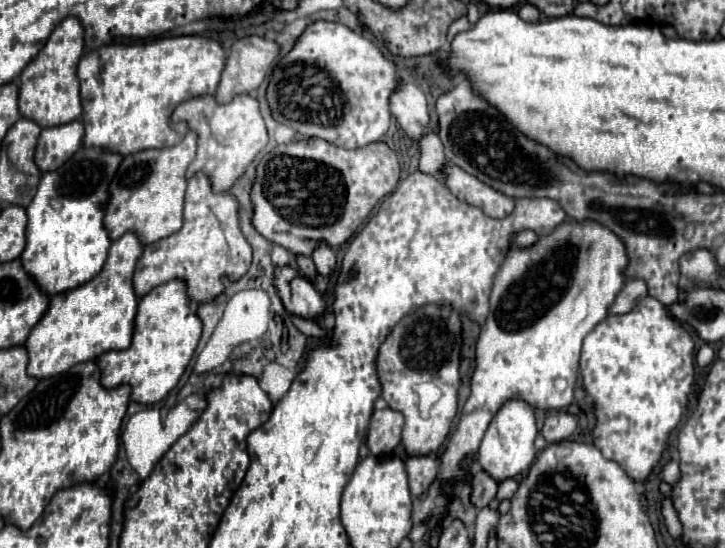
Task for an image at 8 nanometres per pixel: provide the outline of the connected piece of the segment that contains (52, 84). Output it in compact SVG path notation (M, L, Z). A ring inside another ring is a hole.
M65 18L51 34L45 48L27 64L25 72L19 76L19 112L21 116L49 128L53 124L67 124L69 120L79 120L83 114L77 64L85 48L85 32L77 18Z

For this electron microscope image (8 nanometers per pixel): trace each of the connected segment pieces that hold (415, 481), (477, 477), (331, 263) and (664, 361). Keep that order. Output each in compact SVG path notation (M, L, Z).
M419 456L419 458L407 458L405 470L409 476L409 490L413 498L419 498L423 492L429 490L429 486L435 480L437 474L437 460L431 456Z
M477 470L473 474L473 482L471 482L471 502L475 508L485 508L493 498L495 498L495 492L497 492L497 482L485 474L483 470Z
M319 246L317 252L313 252L313 262L317 266L317 272L323 274L323 276L329 276L333 270L335 270L335 254L329 246Z
M643 298L629 314L607 316L583 340L581 374L585 392L595 402L595 446L603 452L605 458L621 464L633 480L645 480L649 472L657 466L663 448L667 446L669 432L679 424L683 416L687 394L695 376L693 350L695 344L687 328L681 326L677 320L669 318L667 308L653 298Z

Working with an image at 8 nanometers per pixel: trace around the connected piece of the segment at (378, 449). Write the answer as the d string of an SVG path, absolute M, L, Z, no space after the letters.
M385 408L377 410L371 416L369 434L367 434L367 446L373 456L389 456L401 442L403 432L403 416L397 410Z

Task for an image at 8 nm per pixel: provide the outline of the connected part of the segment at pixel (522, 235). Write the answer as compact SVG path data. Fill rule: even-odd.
M521 230L513 236L511 240L511 248L529 248L537 242L537 234L533 230Z

